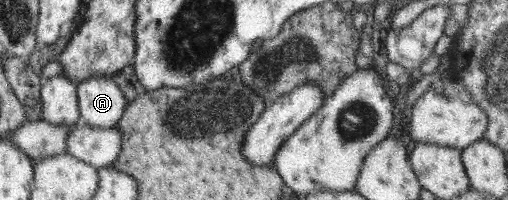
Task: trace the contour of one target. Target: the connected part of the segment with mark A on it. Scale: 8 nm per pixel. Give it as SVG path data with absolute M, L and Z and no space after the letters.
M93 76L77 84L80 123L95 128L116 126L128 105L111 77Z

